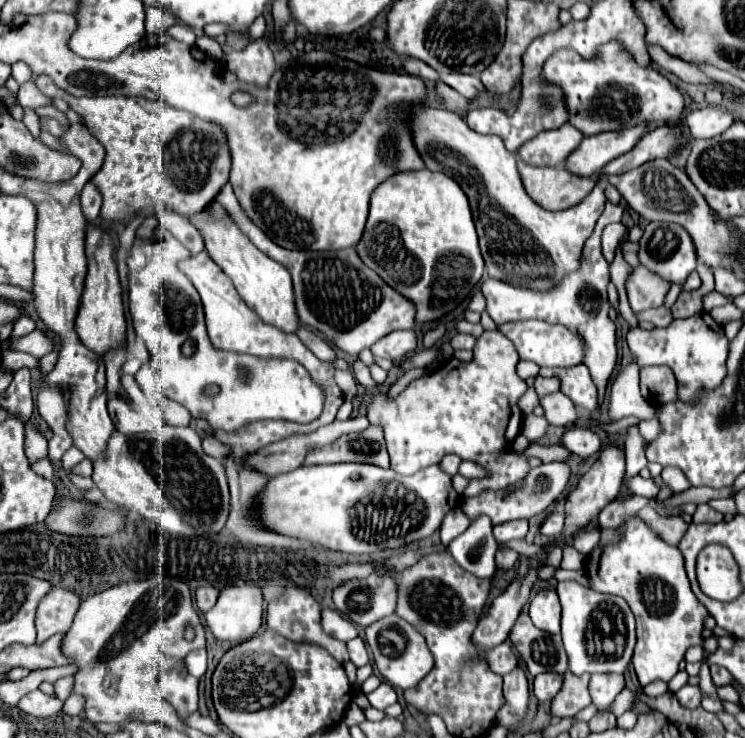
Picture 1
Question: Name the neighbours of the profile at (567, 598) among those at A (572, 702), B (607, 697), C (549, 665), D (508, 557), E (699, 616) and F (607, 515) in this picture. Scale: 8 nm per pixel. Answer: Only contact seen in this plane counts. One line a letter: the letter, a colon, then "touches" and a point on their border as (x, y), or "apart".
A: touches (579, 675)
B: touches (608, 672)
C: touches (565, 653)
D: apart
E: touches (631, 611)
F: apart

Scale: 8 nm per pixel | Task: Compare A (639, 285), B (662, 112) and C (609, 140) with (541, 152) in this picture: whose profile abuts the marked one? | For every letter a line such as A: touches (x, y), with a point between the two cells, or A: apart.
A: apart
B: touches (576, 128)
C: touches (572, 151)

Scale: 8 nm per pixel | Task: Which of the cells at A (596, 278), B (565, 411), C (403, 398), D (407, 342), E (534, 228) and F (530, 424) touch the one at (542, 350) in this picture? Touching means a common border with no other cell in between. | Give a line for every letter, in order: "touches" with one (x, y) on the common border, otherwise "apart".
A: touches (552, 323)
B: apart
C: touches (511, 341)
D: apart
E: apart
F: apart

